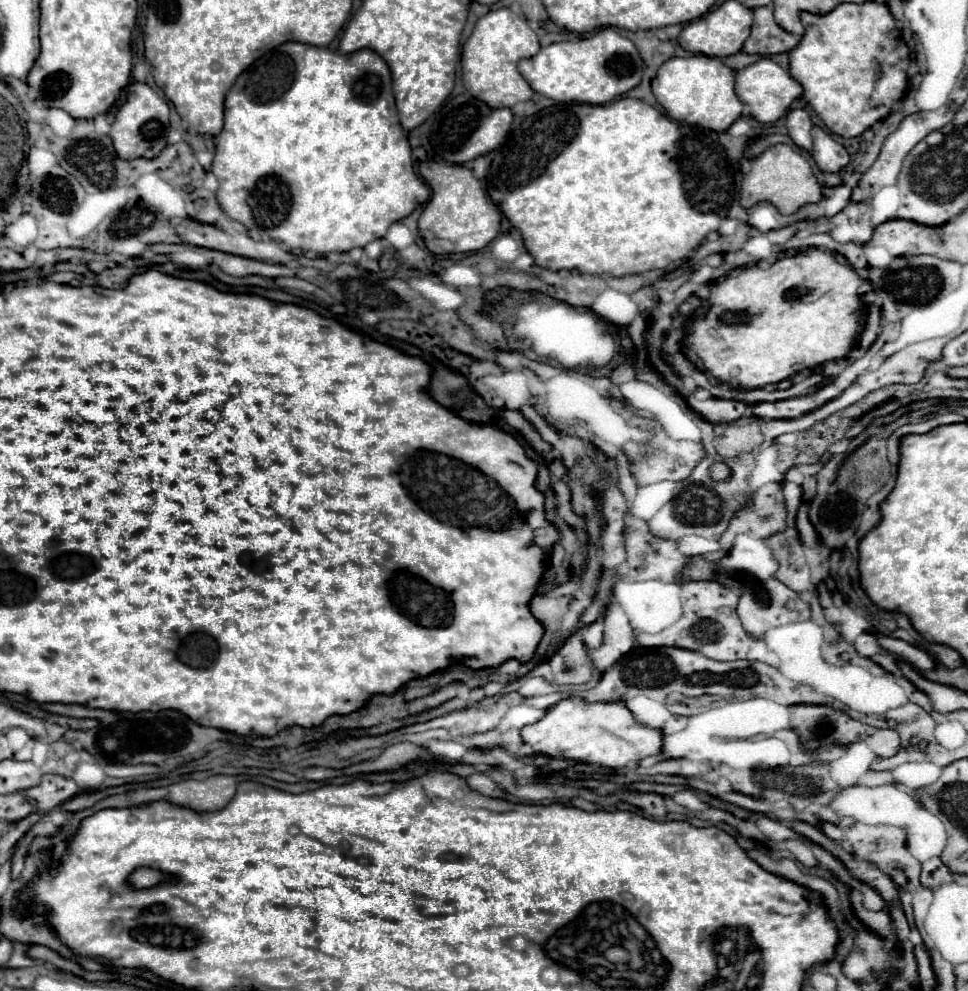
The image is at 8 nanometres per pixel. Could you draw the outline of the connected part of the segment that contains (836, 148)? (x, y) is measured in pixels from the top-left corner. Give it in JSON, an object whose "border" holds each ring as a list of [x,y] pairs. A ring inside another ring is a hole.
{"border":[[[813,127],[813,159],[821,171],[837,173],[849,163],[849,155],[841,143],[837,143],[821,127]]]}

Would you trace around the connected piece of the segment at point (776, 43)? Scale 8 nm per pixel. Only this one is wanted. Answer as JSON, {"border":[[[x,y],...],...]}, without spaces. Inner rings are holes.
{"border":[[[757,7],[753,9],[753,29],[743,45],[743,51],[757,55],[775,55],[791,51],[799,45],[799,41],[799,35],[791,35],[775,23],[769,7]]]}

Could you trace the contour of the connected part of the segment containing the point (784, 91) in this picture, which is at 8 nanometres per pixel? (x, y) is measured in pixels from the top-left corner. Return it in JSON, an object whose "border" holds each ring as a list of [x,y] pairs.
{"border":[[[763,57],[757,63],[747,65],[741,71],[737,71],[735,93],[749,107],[751,115],[757,121],[761,121],[761,123],[775,123],[789,109],[791,101],[797,99],[803,93],[803,87],[789,75],[789,71],[785,71],[783,67],[779,67],[775,61]]]}

